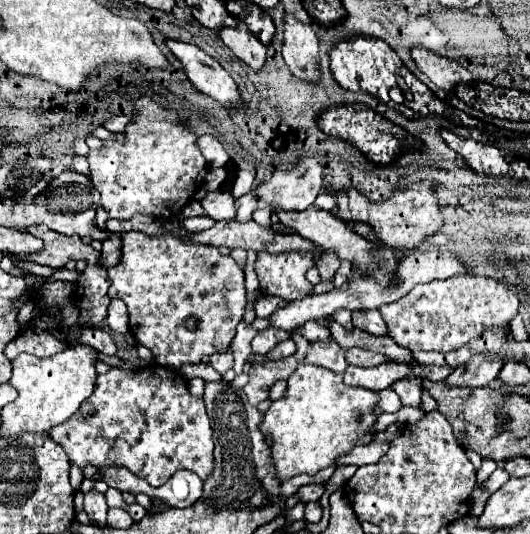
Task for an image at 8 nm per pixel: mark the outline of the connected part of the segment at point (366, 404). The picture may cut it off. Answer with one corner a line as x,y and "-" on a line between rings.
299,365
295,373
287,379
287,391
281,399
277,399
269,411
263,417
263,433
273,437
273,461
275,469
279,473
279,479
287,481
295,475
309,473
315,475
319,469
325,469
335,463
335,457
349,453
357,445
365,445
373,439
377,433
375,421
381,415
379,407
379,393
361,389
361,387
349,387
343,383
343,373
333,373
331,369
323,369
317,365

